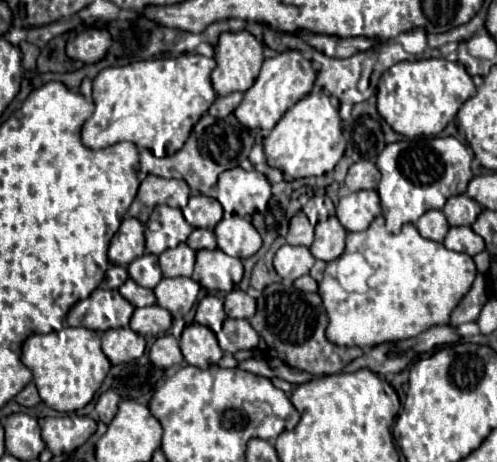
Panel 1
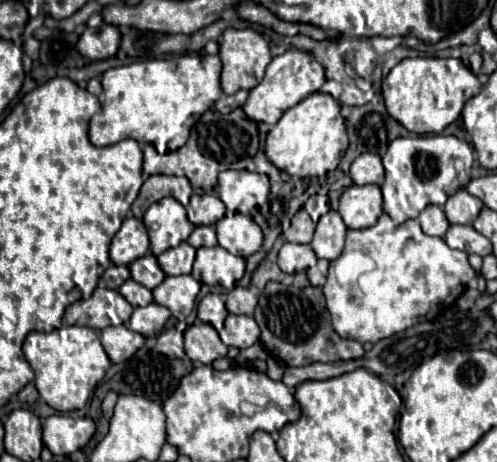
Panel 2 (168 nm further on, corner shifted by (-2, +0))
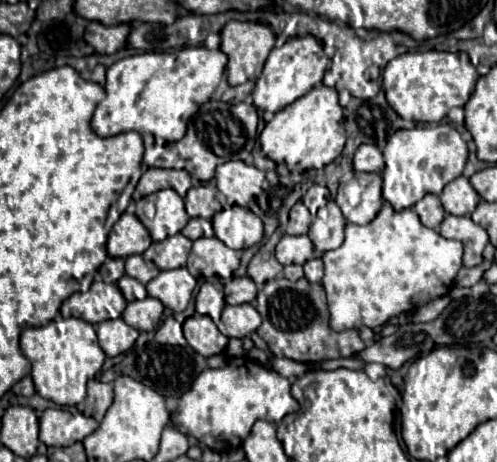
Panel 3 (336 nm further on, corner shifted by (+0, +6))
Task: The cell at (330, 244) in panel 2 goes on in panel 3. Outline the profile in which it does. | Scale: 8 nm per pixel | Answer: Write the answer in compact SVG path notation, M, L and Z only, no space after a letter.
M330 201L322 209L318 209L318 215L316 215L314 223L310 225L308 237L312 239L318 253L326 253L326 251L342 245L344 227L346 227L346 219L344 219L340 207L334 201Z

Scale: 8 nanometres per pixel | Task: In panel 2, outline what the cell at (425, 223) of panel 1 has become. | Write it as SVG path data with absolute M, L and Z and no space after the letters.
M438 205L426 207L422 211L422 215L418 217L418 223L420 223L422 231L426 235L432 235L432 237L444 237L446 231L448 231L448 227L450 227L450 223L448 223L442 207L438 207Z

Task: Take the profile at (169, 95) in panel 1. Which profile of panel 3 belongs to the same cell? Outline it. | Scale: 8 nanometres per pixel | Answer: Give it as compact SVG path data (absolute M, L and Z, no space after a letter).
M184 47L172 53L140 53L116 61L106 71L106 97L98 103L92 129L100 137L126 131L152 133L156 143L180 141L190 117L216 91L228 57L216 49Z

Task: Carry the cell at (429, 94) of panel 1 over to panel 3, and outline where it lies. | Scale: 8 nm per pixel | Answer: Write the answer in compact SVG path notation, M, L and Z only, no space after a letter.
M416 51L392 59L382 73L382 89L390 107L402 117L420 123L438 123L452 107L462 107L474 93L478 73L470 63L468 53L446 51Z

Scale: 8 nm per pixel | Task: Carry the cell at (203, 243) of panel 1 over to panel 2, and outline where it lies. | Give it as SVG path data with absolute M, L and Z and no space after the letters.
M196 227L192 231L192 235L188 237L188 243L194 247L194 249L200 249L200 247L214 247L216 245L216 229L214 227Z

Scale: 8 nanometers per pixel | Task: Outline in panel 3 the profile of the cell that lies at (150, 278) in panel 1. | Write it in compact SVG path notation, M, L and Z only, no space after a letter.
M132 255L126 259L126 275L138 279L142 285L146 285L158 273L160 273L160 269L156 265L152 265L150 261L144 261L142 255Z

